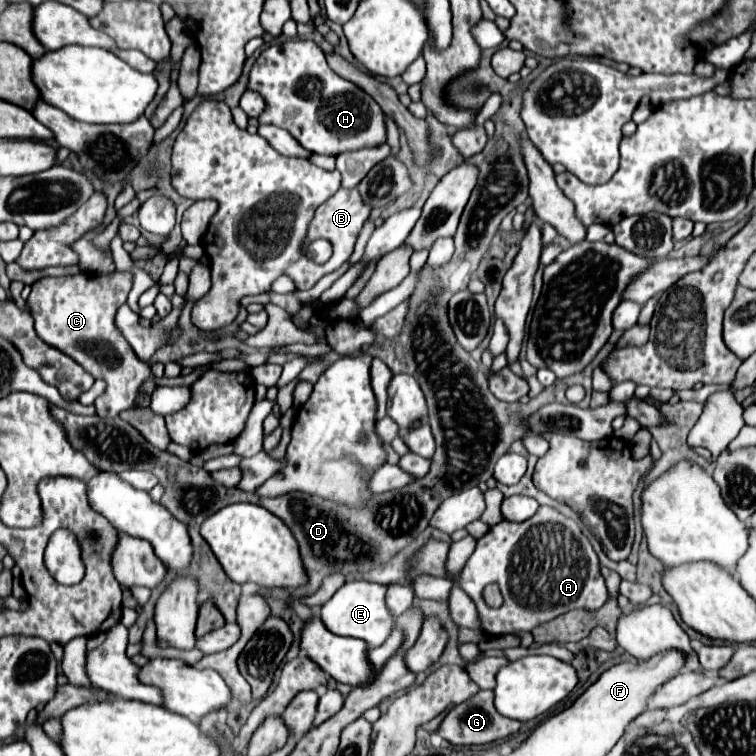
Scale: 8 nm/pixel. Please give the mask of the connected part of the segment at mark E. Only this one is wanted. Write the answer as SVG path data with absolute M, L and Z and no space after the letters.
M368 580L346 582L322 606L322 622L330 632L334 632L338 636L360 638L370 648L380 646L380 642L384 642L384 638L388 638L388 634L394 628L394 618L392 618L392 614L388 614L384 594L386 594L386 586L382 586L382 584L374 584L374 582L368 582Z

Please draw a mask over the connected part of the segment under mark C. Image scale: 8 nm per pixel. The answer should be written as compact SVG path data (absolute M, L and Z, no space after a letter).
M130 272L42 278L32 284L32 292L26 300L36 334L46 344L74 358L94 378L106 380L106 392L94 402L100 418L116 418L120 412L132 408L138 388L152 376L150 366L136 358L132 346L114 324L116 312L126 302L130 288Z

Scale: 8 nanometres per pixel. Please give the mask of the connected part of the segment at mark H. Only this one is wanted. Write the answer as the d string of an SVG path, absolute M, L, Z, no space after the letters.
M312 40L276 42L262 50L250 70L248 88L266 98L266 110L258 122L288 130L312 154L338 156L386 142L380 106L356 84L336 76L326 64L324 52Z

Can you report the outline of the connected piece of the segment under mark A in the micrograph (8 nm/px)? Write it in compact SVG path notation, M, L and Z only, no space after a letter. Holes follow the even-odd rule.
M540 506L538 512L524 520L524 522L510 522L502 520L500 524L492 526L488 534L484 534L476 542L476 550L472 556L466 560L464 568L456 576L456 584L474 600L478 618L480 618L480 628L488 636L506 636L506 634L516 634L516 632L530 632L532 628L568 612L582 608L586 612L596 612L606 600L606 584L600 574L600 562L596 552L592 550L588 538L580 532L578 524L560 512L556 512L550 506ZM496 582L502 590L504 604L500 608L488 608L482 590L486 584Z

